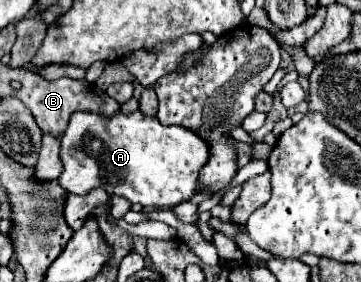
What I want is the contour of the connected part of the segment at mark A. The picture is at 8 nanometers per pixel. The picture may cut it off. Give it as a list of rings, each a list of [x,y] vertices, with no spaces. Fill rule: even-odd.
[[[140,110],[128,116],[118,112],[110,120],[102,120],[94,112],[74,112],[60,142],[60,160],[64,172],[60,174],[58,182],[64,186],[64,190],[88,194],[92,188],[104,188],[110,196],[124,196],[132,204],[142,204],[144,208],[174,208],[180,202],[192,200],[200,188],[200,170],[210,160],[210,144],[198,134],[182,126],[164,126],[156,116],[146,116]]]

